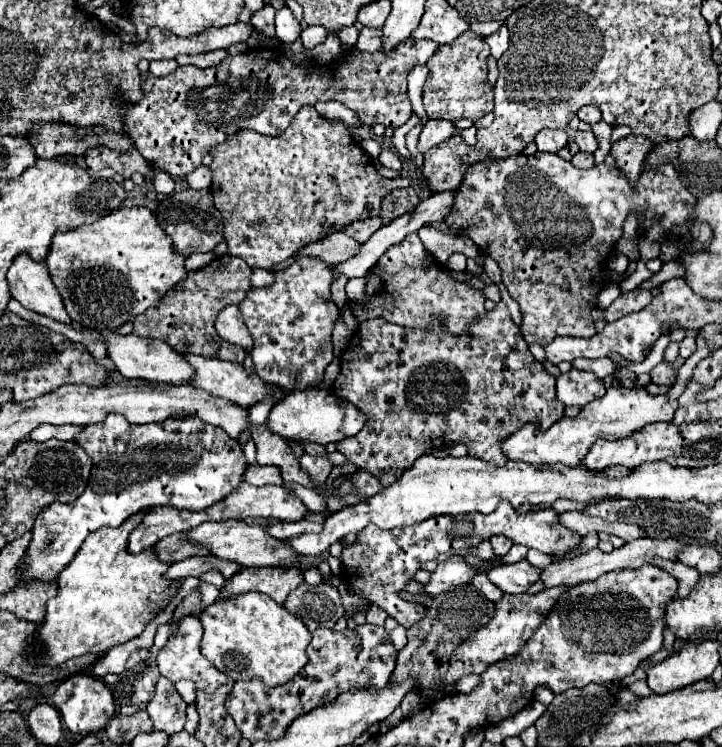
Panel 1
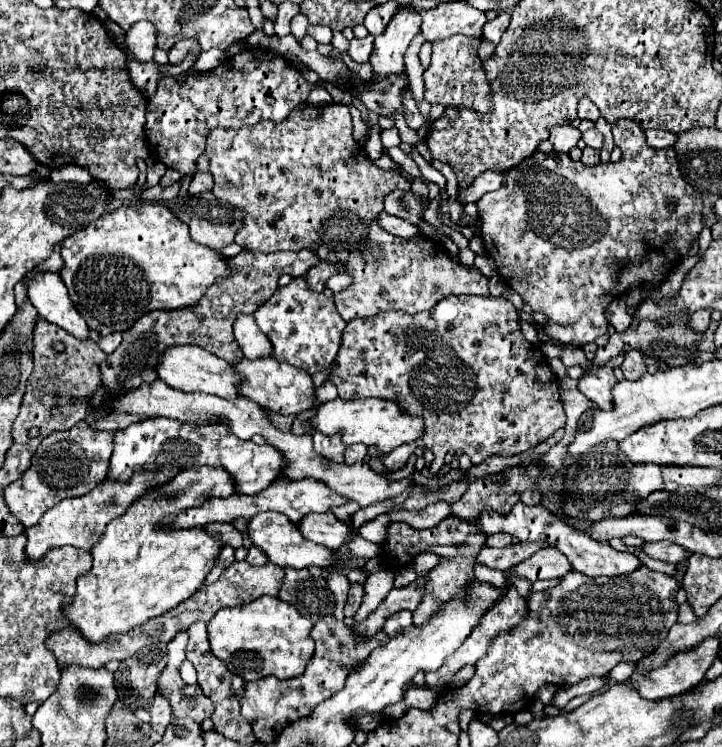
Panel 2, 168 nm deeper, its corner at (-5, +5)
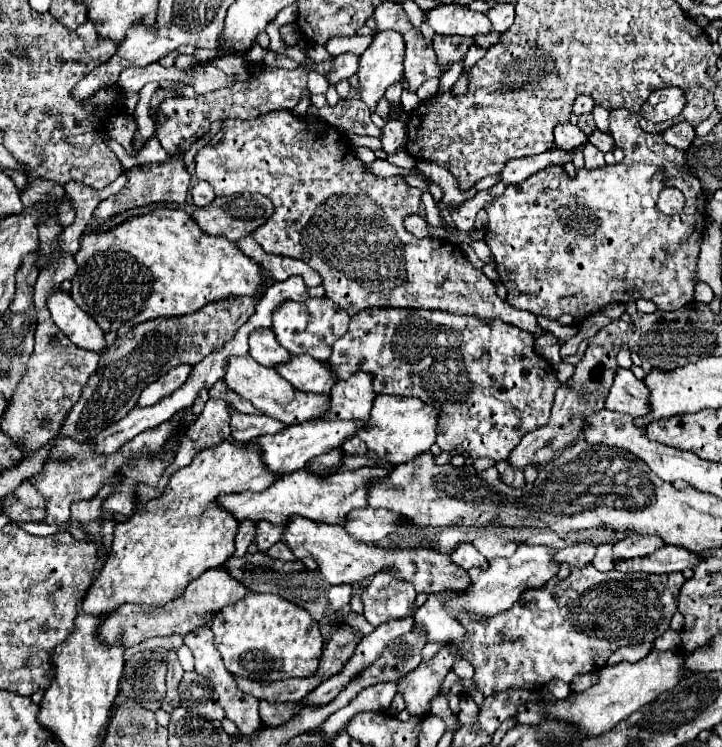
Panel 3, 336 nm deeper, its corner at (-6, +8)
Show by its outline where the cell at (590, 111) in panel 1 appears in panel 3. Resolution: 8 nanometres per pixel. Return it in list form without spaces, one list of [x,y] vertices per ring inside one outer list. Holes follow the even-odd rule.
[[[582,94],[582,96],[578,96],[576,102],[574,102],[574,114],[576,114],[576,116],[588,114],[588,112],[592,112],[592,108],[594,108],[594,100],[592,100],[592,96]]]

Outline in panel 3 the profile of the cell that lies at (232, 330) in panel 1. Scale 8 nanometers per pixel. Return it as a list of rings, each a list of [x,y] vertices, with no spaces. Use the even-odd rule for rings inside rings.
[[[258,328],[250,334],[250,352],[248,352],[258,364],[274,366],[280,362],[288,362],[290,354],[286,348],[282,348],[270,328]]]

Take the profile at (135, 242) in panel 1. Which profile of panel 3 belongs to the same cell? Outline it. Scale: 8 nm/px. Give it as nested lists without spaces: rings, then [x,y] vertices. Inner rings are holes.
[[[166,206],[156,208],[156,210],[152,210],[152,212],[148,212],[148,214],[142,214],[142,216],[134,216],[134,218],[130,218],[130,220],[126,220],[126,222],[114,226],[112,230],[106,230],[106,232],[86,232],[86,234],[80,238],[80,250],[78,250],[78,254],[74,256],[74,260],[76,260],[76,264],[78,264],[78,272],[74,274],[74,280],[70,280],[70,284],[72,284],[72,286],[70,286],[70,296],[74,298],[74,302],[76,302],[86,314],[90,314],[90,316],[100,324],[100,328],[102,328],[104,332],[116,332],[120,326],[136,326],[136,324],[140,324],[140,322],[146,322],[146,320],[152,320],[152,318],[158,318],[158,316],[184,316],[184,314],[192,314],[192,312],[196,312],[196,310],[200,310],[202,306],[206,306],[208,302],[216,302],[216,300],[228,298],[228,296],[242,296],[242,294],[254,296],[254,294],[258,294],[258,286],[260,286],[260,282],[262,282],[258,264],[256,264],[252,258],[244,256],[244,254],[236,248],[234,242],[230,242],[230,240],[226,240],[226,238],[222,238],[222,236],[212,238],[212,236],[204,234],[204,232],[198,228],[198,224],[196,224],[194,220],[190,220],[190,216],[188,216],[184,210],[172,210],[172,208],[166,208]]]

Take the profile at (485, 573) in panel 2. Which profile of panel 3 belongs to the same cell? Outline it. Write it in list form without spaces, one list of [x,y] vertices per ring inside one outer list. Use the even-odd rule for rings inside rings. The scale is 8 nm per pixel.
[[[462,544],[450,558],[452,558],[454,564],[458,564],[464,570],[470,570],[470,568],[488,568],[490,566],[488,560],[484,556],[480,556],[480,552],[472,544]]]

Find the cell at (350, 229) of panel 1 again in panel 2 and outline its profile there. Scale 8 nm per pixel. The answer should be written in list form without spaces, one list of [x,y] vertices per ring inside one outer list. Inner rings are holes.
[[[387,213],[381,215],[379,223],[381,223],[381,227],[385,227],[391,235],[397,235],[397,237],[409,239],[409,237],[417,237],[417,235],[419,235],[419,227],[417,227],[417,225],[413,225],[413,223],[409,223],[409,221],[403,221],[403,219],[399,219],[399,217],[387,215]]]

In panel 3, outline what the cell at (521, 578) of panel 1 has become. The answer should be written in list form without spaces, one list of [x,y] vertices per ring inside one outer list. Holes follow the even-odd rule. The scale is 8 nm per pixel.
[[[576,544],[576,546],[568,546],[564,550],[558,550],[554,554],[554,560],[558,564],[568,564],[570,568],[584,568],[592,562],[596,554],[596,546],[592,544]]]

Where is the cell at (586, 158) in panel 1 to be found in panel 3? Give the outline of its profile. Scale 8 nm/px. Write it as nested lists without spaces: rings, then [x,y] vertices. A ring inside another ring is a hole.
[[[590,142],[584,146],[584,160],[586,160],[586,168],[598,168],[598,166],[604,166],[604,154],[594,148]]]

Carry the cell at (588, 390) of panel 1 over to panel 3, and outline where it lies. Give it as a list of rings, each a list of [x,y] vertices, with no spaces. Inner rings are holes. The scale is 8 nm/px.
[[[616,368],[614,384],[604,400],[606,410],[624,412],[630,416],[644,416],[648,412],[648,390],[632,370]]]

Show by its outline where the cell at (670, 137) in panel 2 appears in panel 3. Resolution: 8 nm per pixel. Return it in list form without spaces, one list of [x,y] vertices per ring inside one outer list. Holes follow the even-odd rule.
[[[686,122],[674,124],[668,130],[660,132],[660,136],[666,140],[666,144],[678,148],[678,150],[686,150],[690,146],[690,142],[694,140],[694,128]]]

